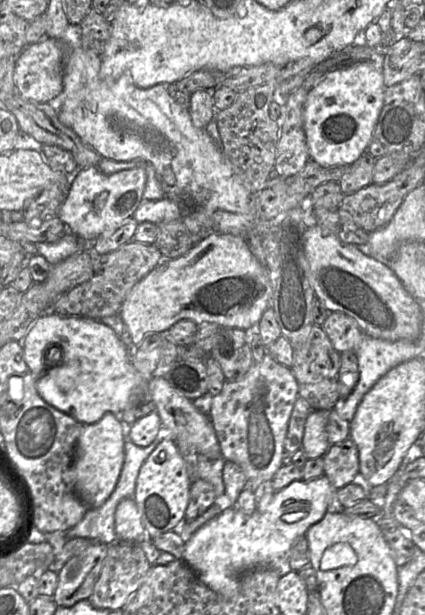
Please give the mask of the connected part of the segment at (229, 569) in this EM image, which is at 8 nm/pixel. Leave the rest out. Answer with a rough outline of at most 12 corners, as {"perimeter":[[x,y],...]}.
{"perimeter":[[322,475],[202,525],[182,560],[225,599],[256,568],[291,571],[289,551],[329,511]]}

